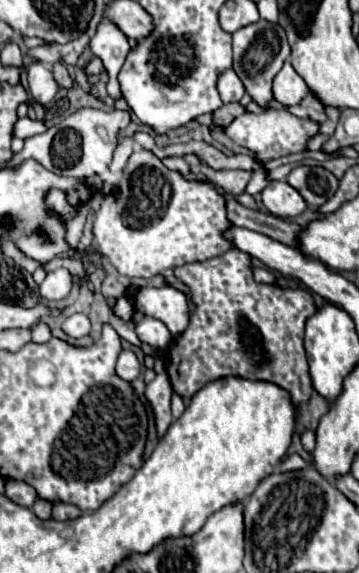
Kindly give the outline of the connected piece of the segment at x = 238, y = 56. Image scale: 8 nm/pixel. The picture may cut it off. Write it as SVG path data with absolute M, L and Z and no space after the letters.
M259 19L257 23L241 27L239 31L233 33L233 71L239 75L239 79L245 85L245 91L259 107L269 109L269 103L273 101L271 83L287 57L289 57L287 35L285 35L285 29L279 27L277 23Z

